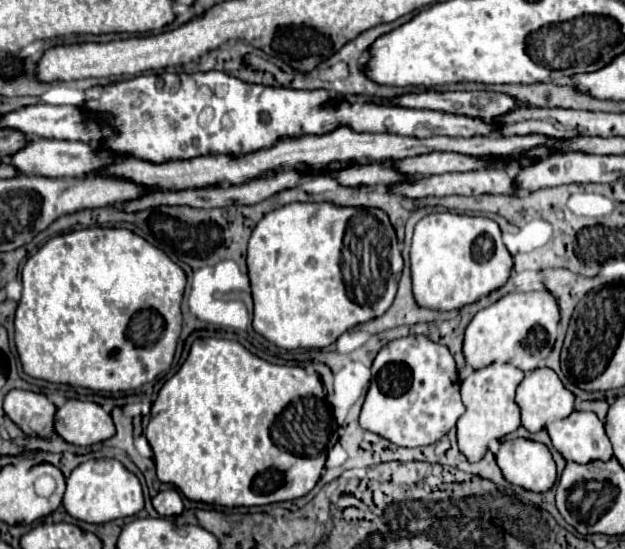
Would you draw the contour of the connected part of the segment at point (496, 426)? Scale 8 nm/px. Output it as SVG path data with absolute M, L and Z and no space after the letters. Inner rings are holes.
M489 365L487 369L473 371L461 385L461 399L465 415L457 421L457 445L469 463L481 461L487 453L489 441L503 439L513 433L519 425L519 407L515 405L515 389L523 381L523 371L511 365Z

